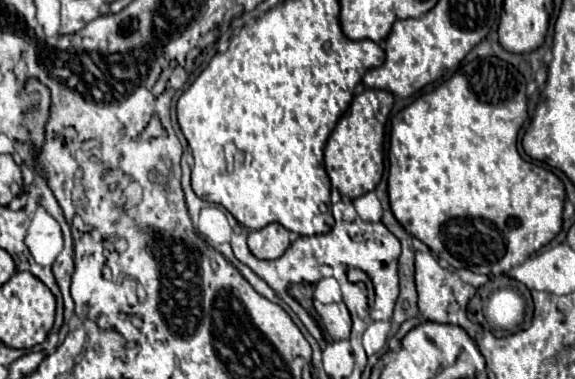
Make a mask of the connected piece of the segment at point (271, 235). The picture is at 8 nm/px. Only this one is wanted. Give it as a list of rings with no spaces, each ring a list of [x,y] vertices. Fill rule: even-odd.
[[[268,224],[262,230],[250,232],[248,248],[260,260],[276,260],[290,246],[290,232],[280,224]]]

